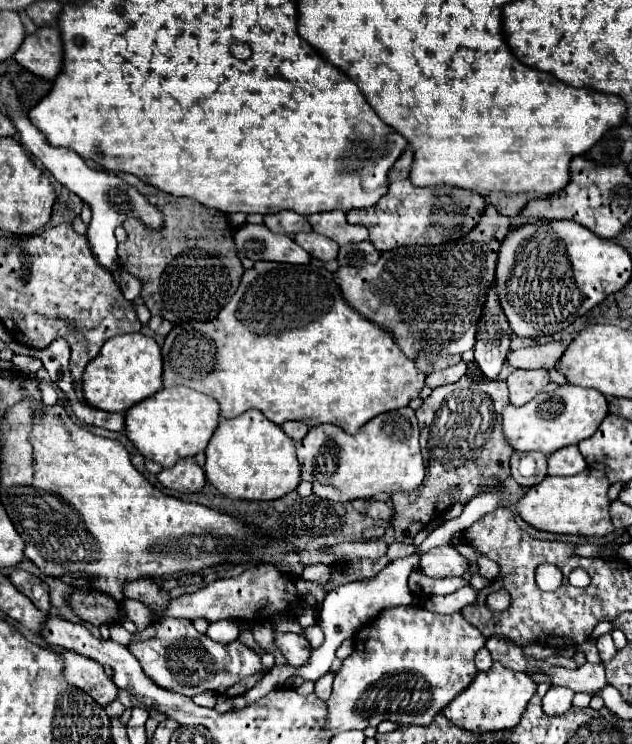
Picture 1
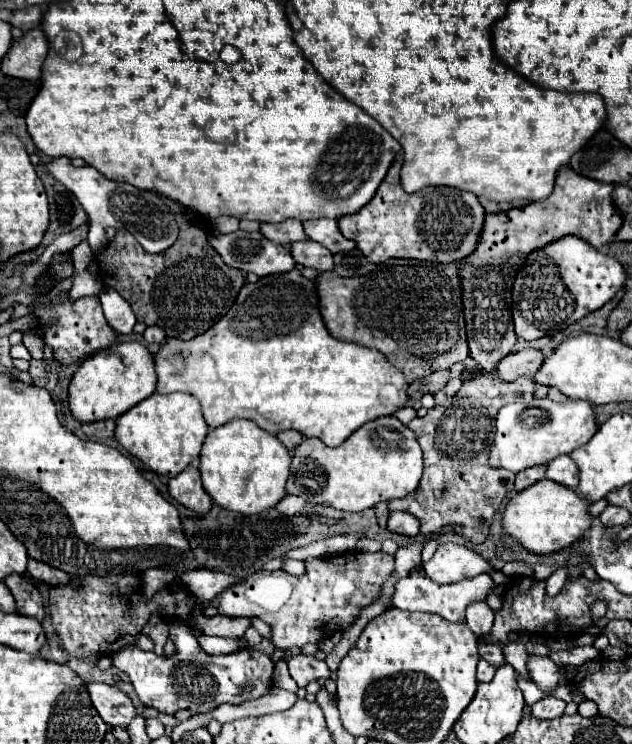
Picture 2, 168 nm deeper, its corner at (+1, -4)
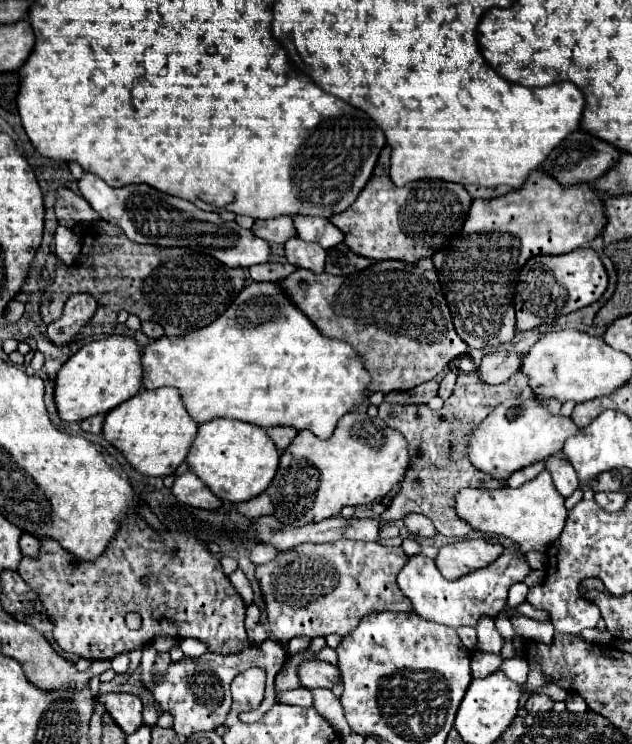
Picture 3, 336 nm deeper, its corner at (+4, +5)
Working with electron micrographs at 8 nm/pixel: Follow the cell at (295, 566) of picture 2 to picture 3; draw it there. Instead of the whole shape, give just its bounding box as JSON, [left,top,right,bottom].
[252,543,280,565]

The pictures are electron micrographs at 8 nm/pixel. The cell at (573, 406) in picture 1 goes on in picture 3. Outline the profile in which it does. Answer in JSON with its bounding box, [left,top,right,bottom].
[468,397,578,477]

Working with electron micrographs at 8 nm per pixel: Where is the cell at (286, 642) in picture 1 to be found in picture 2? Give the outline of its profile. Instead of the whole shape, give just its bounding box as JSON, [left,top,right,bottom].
[289,654,331,688]

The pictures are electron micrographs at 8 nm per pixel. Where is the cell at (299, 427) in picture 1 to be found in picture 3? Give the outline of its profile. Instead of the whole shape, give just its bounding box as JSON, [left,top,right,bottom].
[266,427,298,451]

